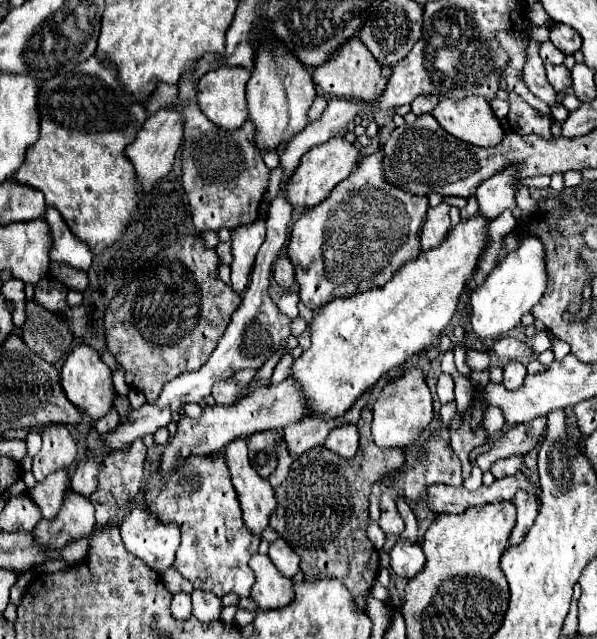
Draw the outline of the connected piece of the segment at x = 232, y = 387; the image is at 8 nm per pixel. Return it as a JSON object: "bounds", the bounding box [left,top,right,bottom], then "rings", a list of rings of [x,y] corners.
{"bounds":[211,376,247,406],"rings":[[[231,376],[219,384],[213,384],[213,390],[211,390],[211,396],[215,398],[217,404],[221,406],[231,406],[235,402],[239,402],[241,398],[247,396],[247,388],[237,384],[237,380]]]}

